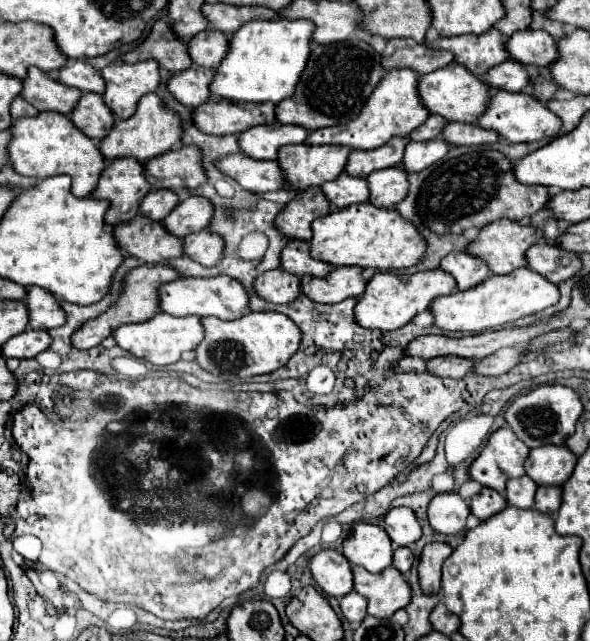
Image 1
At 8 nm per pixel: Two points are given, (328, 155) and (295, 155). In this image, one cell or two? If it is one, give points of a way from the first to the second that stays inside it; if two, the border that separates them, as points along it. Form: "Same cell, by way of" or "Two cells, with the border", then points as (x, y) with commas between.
Same cell, by way of (309, 167)

